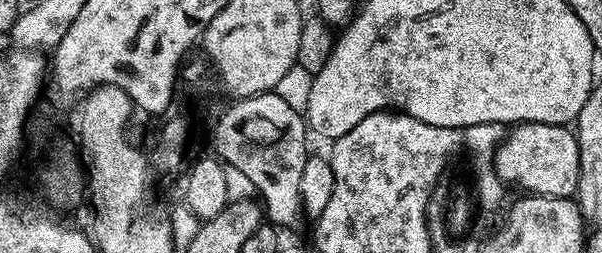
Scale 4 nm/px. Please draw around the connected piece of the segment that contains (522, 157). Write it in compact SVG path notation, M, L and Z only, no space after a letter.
M517 124L504 135L502 142L499 143L499 147L496 148L493 167L504 185L511 186L511 184L516 184L517 187L523 188L519 190L522 190L524 193L537 196L565 196L571 198L574 197L577 190L577 182L579 181L579 140L570 127L561 124Z

